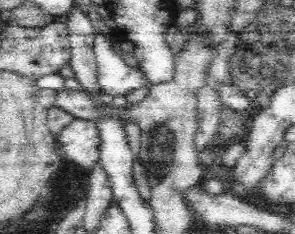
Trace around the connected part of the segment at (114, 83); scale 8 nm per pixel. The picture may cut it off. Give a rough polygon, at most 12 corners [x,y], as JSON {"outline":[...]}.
{"outline":[[95,34],[96,82],[102,92],[125,96],[146,82]]}

